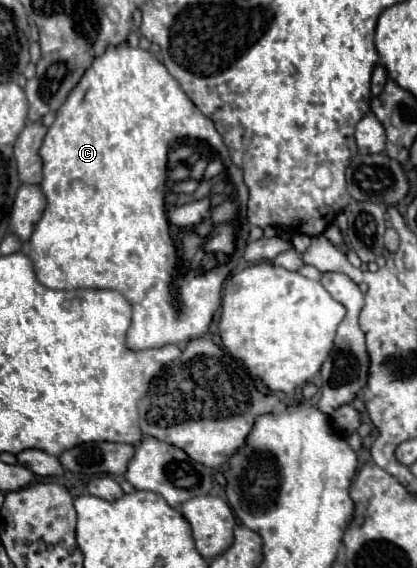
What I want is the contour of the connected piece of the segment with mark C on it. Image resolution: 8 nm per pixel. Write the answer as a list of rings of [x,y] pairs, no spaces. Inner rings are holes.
[[[119,43],[119,45],[109,45],[105,49],[103,55],[95,57],[91,67],[83,73],[81,81],[73,87],[73,91],[67,95],[65,103],[57,109],[57,117],[53,121],[53,125],[47,129],[47,135],[43,139],[43,145],[39,149],[41,155],[41,163],[43,163],[43,181],[41,181],[41,191],[47,199],[47,207],[43,211],[43,217],[39,219],[31,241],[29,241],[29,257],[33,261],[35,267],[35,275],[37,279],[51,289],[113,289],[119,291],[121,295],[125,295],[133,307],[133,321],[131,327],[127,331],[127,347],[131,347],[133,351],[139,349],[151,349],[151,347],[163,347],[163,345],[179,345],[183,341],[189,339],[197,339],[201,335],[207,333],[209,323],[217,311],[217,307],[221,305],[221,287],[225,277],[229,275],[229,271],[233,269],[233,263],[227,265],[219,265],[215,269],[211,269],[209,273],[199,273],[199,275],[177,275],[177,255],[175,255],[175,243],[171,239],[169,233],[169,223],[167,223],[167,215],[165,215],[165,181],[167,181],[167,153],[169,153],[169,143],[175,141],[177,137],[193,137],[193,139],[205,139],[209,141],[209,145],[213,149],[219,151],[231,179],[239,179],[233,181],[235,187],[241,191],[243,189],[243,177],[239,167],[235,167],[229,159],[229,151],[221,139],[221,135],[217,133],[213,121],[209,117],[205,117],[195,105],[193,101],[185,95],[185,91],[181,89],[179,81],[175,77],[171,77],[171,73],[167,71],[167,67],[151,53],[145,51],[141,47],[133,47],[131,43]]]

